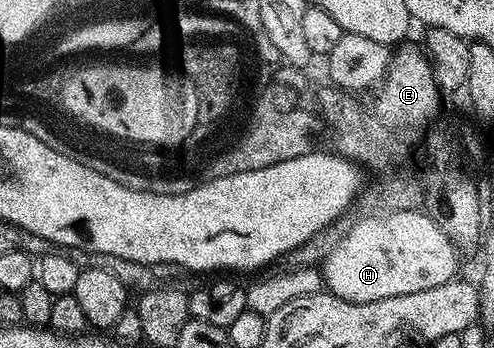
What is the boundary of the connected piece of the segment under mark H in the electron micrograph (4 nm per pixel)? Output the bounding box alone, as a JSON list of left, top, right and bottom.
[320,211,459,302]

